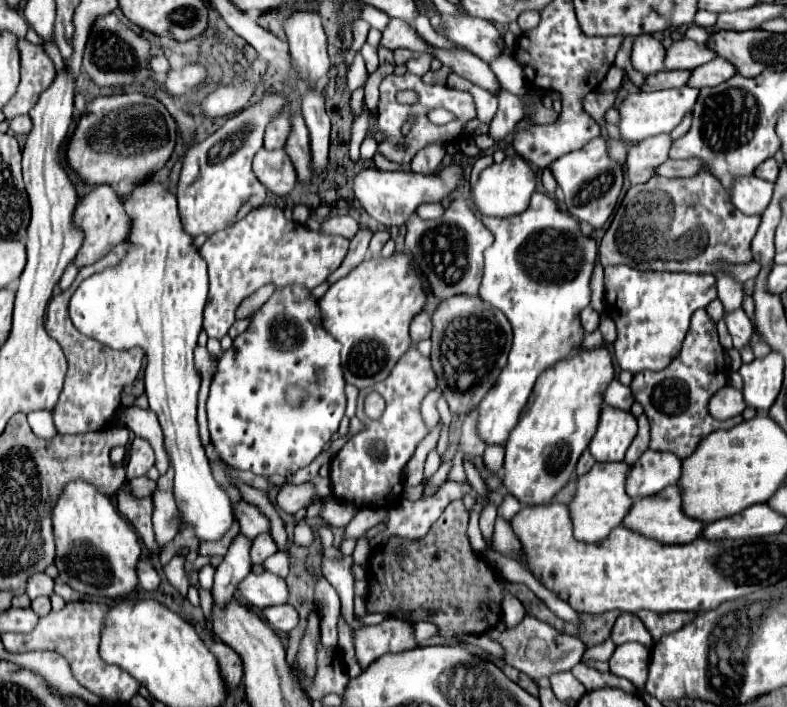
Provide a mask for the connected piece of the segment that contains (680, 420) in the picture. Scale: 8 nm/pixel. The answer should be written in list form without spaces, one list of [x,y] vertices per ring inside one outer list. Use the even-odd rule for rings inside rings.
[[[706,309],[692,315],[690,331],[682,343],[680,355],[662,371],[640,371],[634,375],[632,393],[634,399],[644,407],[646,417],[650,419],[650,449],[670,451],[678,459],[686,459],[694,453],[696,443],[718,429],[732,429],[742,421],[734,417],[728,421],[716,421],[710,417],[706,405],[708,399],[728,383],[728,367],[724,363],[724,349],[718,341],[716,323],[708,317]]]

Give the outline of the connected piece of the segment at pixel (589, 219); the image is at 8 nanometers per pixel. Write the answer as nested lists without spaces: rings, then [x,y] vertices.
[[[602,135],[594,137],[582,149],[556,159],[550,165],[550,169],[552,169],[558,185],[564,191],[568,213],[572,217],[576,217],[578,221],[590,223],[592,227],[602,227],[608,221],[608,217],[612,215],[614,205],[616,205],[622,185],[624,185],[624,165],[610,159],[608,141]]]

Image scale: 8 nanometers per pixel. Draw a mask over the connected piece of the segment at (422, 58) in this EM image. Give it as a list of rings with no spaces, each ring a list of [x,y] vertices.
[[[429,53],[420,54],[418,57],[410,59],[405,63],[407,70],[418,76],[423,76],[430,70],[430,65],[435,57]]]

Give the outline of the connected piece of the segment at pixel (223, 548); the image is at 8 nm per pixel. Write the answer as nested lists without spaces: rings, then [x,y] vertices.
[[[233,514],[233,525],[230,528],[230,530],[225,534],[225,536],[222,538],[222,540],[219,540],[217,542],[201,542],[200,543],[200,555],[202,556],[215,556],[220,555],[224,556],[228,548],[230,546],[230,543],[232,539],[237,535],[240,531],[238,520],[236,519],[235,515]]]

